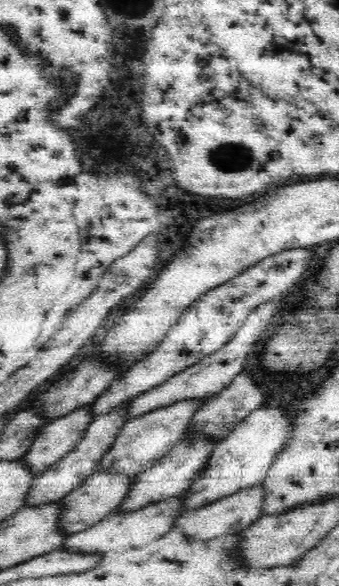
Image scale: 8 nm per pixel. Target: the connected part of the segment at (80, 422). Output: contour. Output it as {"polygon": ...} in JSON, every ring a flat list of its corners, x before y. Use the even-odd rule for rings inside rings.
{"polygon":[[92,406,75,409,65,416,53,419,40,429,30,449,21,458,22,462,36,472,46,471,58,463,78,445,92,419]]}

